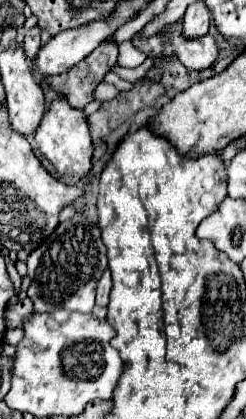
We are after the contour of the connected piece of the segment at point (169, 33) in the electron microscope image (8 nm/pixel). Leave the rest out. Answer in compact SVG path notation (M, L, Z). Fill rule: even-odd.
M173 23L171 27L165 29L163 33L165 41L169 41L175 57L193 71L203 71L209 69L213 65L213 61L217 59L217 45L213 41L213 37L207 33L199 39L187 39L183 35L183 27L181 23Z

